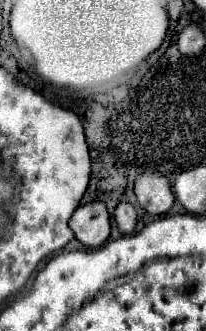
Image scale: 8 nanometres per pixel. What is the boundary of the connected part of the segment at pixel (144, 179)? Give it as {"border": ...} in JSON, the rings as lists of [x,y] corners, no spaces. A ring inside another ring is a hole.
{"border":[[[146,170],[144,174],[140,174],[134,192],[140,208],[144,208],[148,214],[166,214],[174,204],[170,182],[168,178],[158,176],[158,172]]]}

